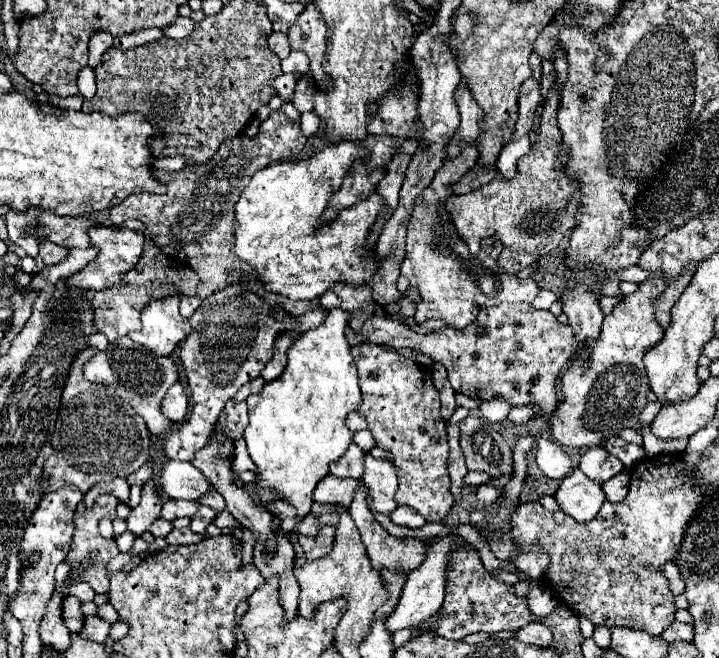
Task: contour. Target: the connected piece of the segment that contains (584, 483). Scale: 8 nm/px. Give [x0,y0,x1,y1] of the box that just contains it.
[554,468,606,522]

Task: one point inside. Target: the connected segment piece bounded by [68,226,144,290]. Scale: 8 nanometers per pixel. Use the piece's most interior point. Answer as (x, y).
(120, 248)

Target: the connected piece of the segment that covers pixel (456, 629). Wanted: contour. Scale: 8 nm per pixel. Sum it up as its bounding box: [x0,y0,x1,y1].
[434,548,532,640]

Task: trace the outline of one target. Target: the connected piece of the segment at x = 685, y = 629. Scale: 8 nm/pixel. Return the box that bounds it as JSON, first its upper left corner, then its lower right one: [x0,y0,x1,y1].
[662,622,694,642]

